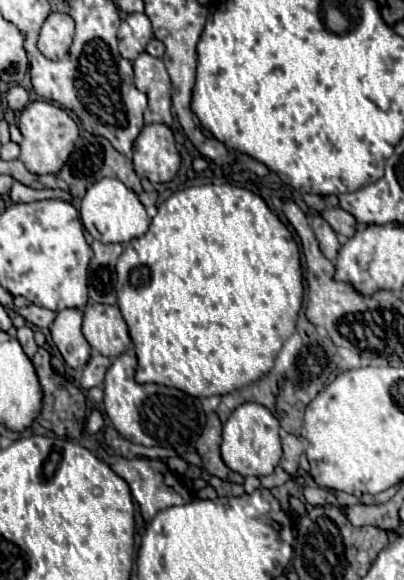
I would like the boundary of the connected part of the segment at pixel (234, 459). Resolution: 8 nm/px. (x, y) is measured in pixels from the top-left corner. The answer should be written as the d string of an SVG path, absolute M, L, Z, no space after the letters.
M254 402L238 406L232 412L232 416L228 418L228 422L224 424L224 430L222 430L220 454L222 454L224 464L232 472L238 472L240 476L258 476L258 478L262 478L262 476L272 474L274 468L280 462L280 456L282 456L278 430L280 430L278 420L264 406L254 404Z

